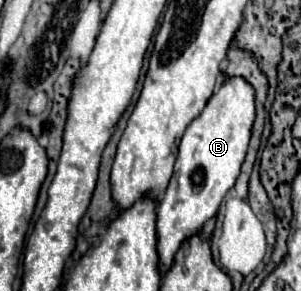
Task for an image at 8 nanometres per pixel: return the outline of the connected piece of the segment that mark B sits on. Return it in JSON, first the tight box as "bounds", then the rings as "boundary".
{"bounds":[157,77,255,275],"boundary":[[[231,77],[217,87],[203,113],[187,127],[179,145],[173,177],[157,207],[157,255],[161,275],[173,265],[181,243],[203,229],[217,213],[227,191],[235,185],[255,121],[253,95],[255,93],[245,79]]]}

